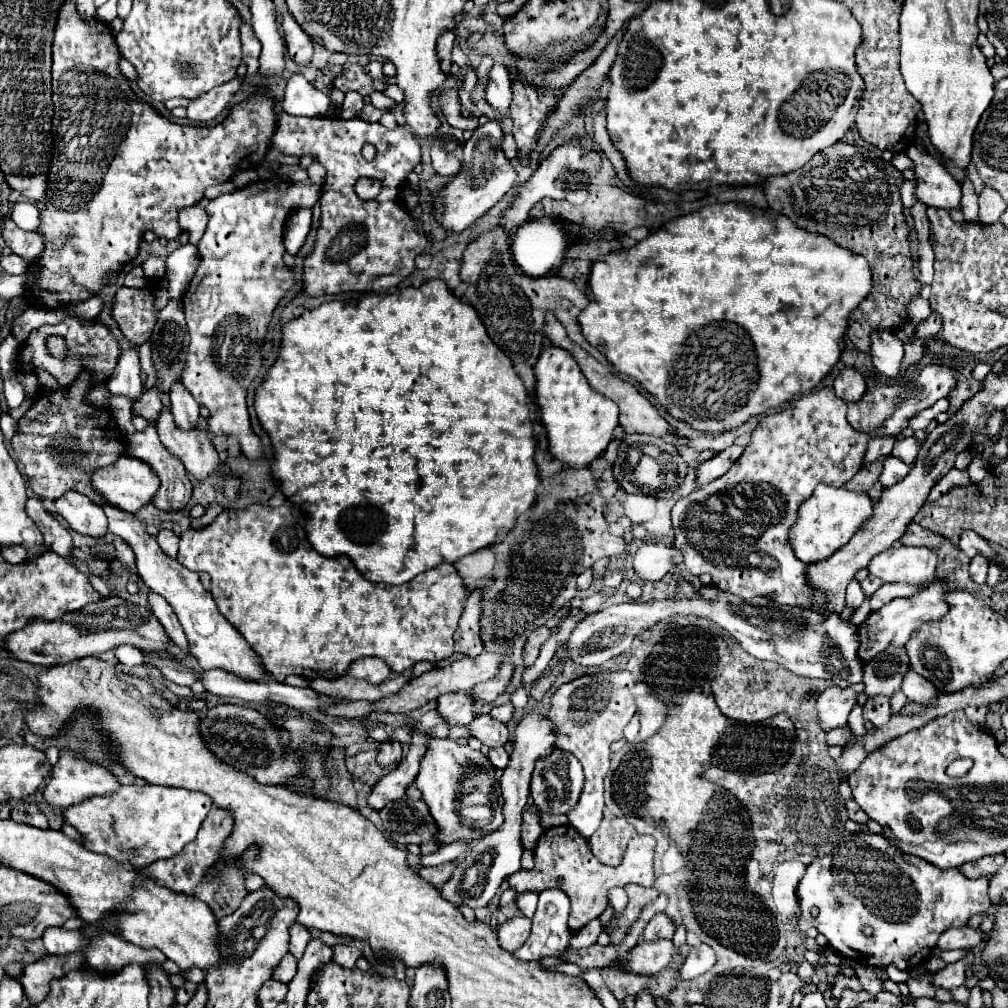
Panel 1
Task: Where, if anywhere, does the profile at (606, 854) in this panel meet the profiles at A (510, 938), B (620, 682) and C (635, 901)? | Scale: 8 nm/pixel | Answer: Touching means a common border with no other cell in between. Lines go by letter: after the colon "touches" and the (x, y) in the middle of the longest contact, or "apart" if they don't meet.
A: apart
B: touches (596, 828)
C: apart

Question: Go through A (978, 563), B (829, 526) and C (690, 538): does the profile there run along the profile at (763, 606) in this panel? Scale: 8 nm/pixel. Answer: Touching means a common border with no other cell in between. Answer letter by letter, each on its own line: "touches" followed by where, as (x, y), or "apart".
A: apart
B: apart
C: touches (770, 599)

